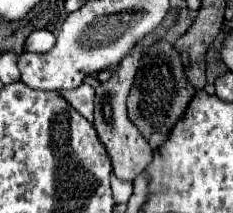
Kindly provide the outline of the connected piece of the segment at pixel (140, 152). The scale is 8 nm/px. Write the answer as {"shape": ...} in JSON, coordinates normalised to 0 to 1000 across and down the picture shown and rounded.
{"shape":[[[605,197],[519,282],[502,338],[485,347],[485,366],[468,385],[442,385],[416,404],[408,423],[408,563],[399,563],[399,592],[433,648],[433,667],[451,676],[459,695],[459,723],[476,742],[476,770],[485,770],[485,808],[511,845],[554,845],[571,854],[622,789],[631,770],[648,761],[657,742],[657,695],[639,685],[639,667],[605,638],[605,620],[588,620],[588,601],[571,601],[571,573],[554,563],[545,545],[545,507],[536,507],[536,469],[545,469],[545,441],[562,423],[562,394],[571,394],[571,366],[579,366],[579,338],[588,338],[588,310],[597,310],[597,282],[605,282],[605,254],[631,244],[631,216],[614,216]]]}

